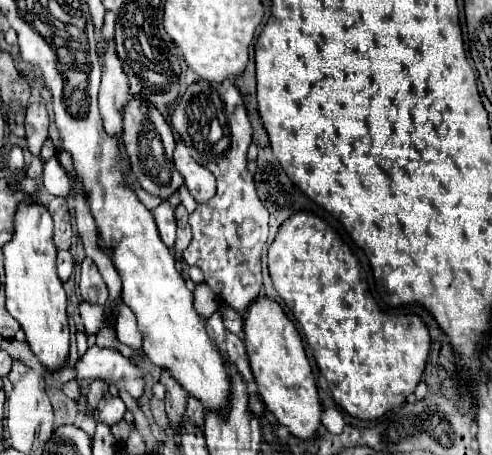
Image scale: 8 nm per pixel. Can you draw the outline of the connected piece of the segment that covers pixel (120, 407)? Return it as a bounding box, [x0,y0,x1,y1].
[93,397,125,425]

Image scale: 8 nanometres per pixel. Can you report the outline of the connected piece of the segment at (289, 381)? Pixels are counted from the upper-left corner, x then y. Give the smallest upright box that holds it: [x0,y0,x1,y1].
[243,295,321,439]

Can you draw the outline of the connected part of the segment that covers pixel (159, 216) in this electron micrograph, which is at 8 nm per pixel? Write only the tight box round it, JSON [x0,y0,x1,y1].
[153,201,175,249]

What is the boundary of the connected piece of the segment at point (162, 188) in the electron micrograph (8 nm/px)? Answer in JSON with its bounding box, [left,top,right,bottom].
[123,95,183,199]

